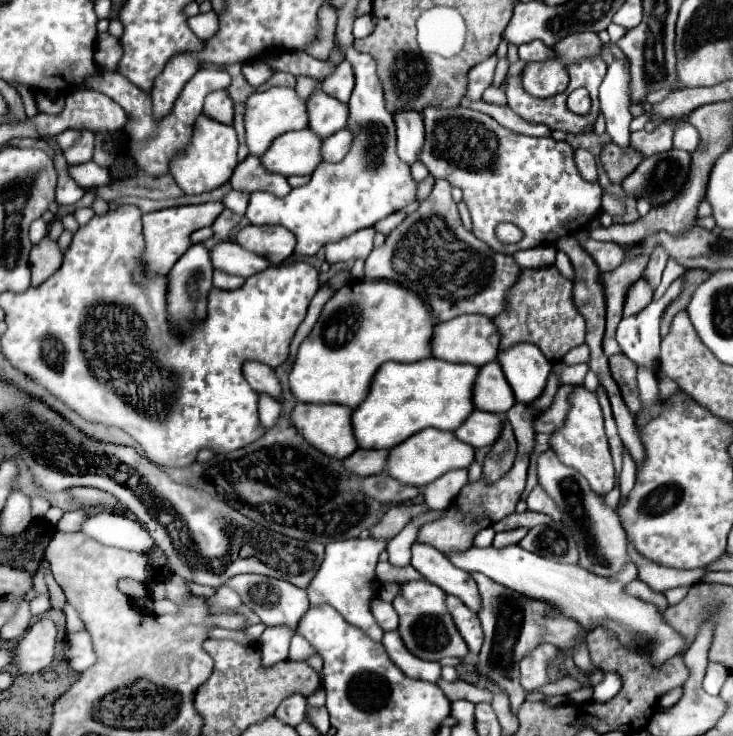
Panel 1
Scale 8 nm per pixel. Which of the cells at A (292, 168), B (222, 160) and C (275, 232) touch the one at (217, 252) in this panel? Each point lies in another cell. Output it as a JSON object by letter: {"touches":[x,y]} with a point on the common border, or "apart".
{"A":"apart","B":"apart","C":{"touches":[252,251]}}

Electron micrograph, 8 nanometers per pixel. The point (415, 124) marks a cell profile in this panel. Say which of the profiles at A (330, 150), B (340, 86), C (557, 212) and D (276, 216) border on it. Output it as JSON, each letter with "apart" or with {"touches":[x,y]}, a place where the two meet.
{"A":"apart","B":"apart","C":{"touches":[424,136]},"D":{"touches":[396,143]}}

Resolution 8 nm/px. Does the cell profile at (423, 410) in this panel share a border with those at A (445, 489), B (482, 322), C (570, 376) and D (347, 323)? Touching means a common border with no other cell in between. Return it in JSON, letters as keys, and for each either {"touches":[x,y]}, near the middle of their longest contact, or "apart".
{"A":"apart","B":{"touches":[455,362]},"C":"apart","D":{"touches":[379,367]}}

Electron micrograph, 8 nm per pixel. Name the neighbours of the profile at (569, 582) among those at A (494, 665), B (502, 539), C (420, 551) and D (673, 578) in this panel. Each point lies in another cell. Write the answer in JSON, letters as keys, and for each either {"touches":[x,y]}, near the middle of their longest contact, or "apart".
{"A":{"touches":[531,598]},"B":{"touches":[504,545]},"C":{"touches":[456,565]},"D":{"touches":[635,567]}}

